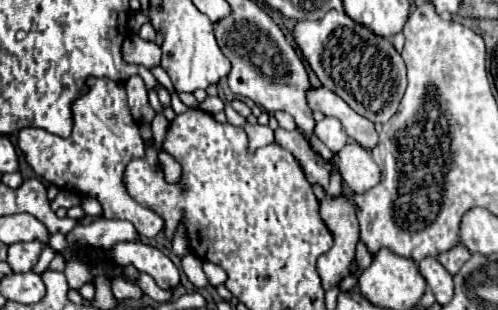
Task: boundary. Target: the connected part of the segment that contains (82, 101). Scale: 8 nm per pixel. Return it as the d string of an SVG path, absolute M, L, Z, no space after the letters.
M90 78L88 88L90 90L74 102L74 128L68 138L60 138L42 128L22 128L18 134L18 146L26 154L26 160L34 168L34 172L38 176L42 176L46 182L50 182L58 188L66 188L66 190L86 196L86 198L96 198L104 208L104 218L128 220L134 224L134 228L140 236L156 236L164 228L164 220L158 214L154 214L152 210L148 210L148 208L140 206L136 200L132 200L130 194L126 192L126 186L122 184L126 164L134 158L144 156L144 140L130 114L130 108L126 102L126 90L122 84L106 80L106 78Z

